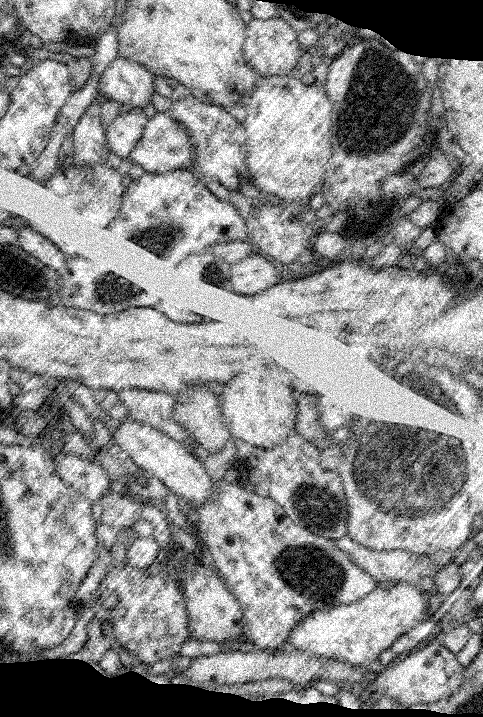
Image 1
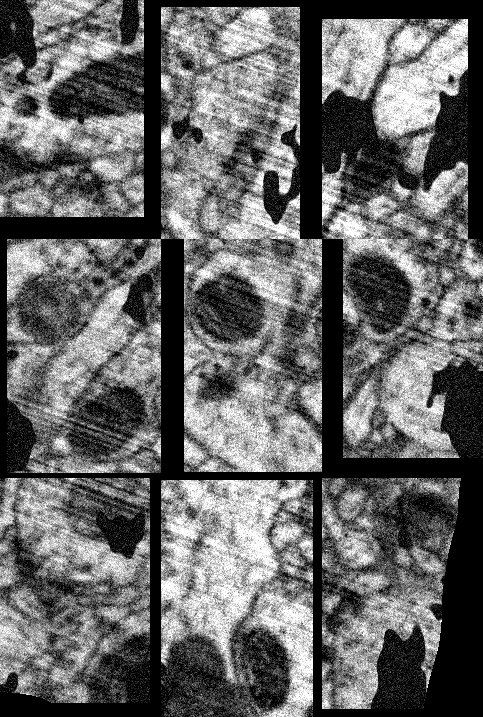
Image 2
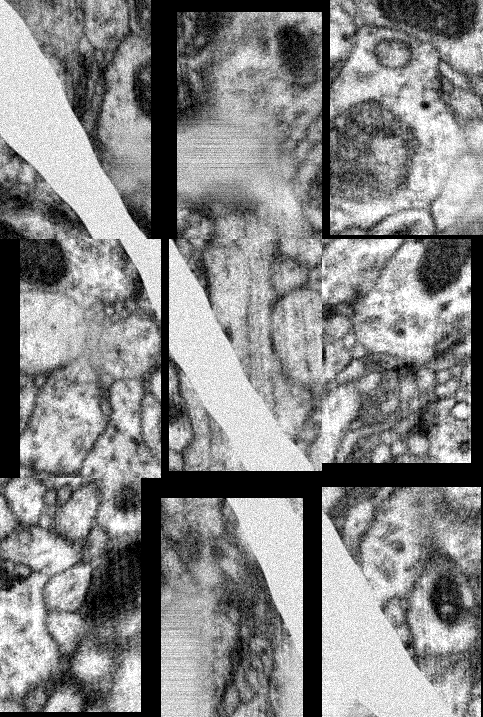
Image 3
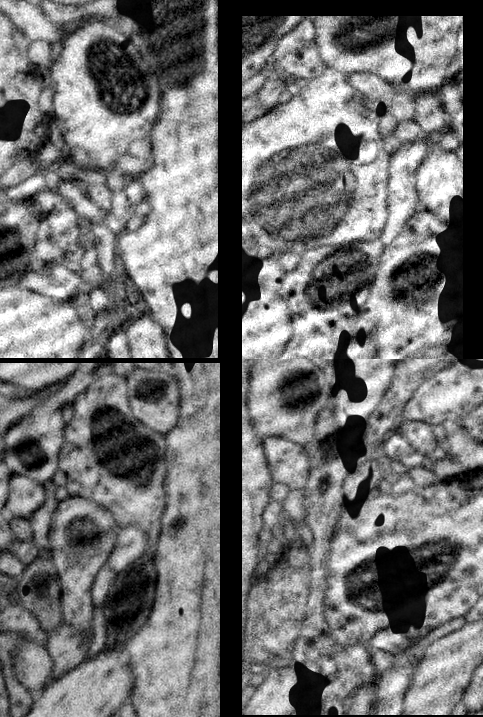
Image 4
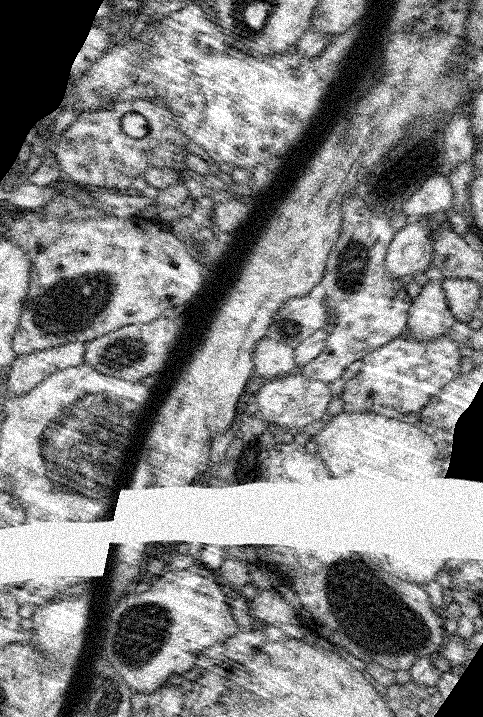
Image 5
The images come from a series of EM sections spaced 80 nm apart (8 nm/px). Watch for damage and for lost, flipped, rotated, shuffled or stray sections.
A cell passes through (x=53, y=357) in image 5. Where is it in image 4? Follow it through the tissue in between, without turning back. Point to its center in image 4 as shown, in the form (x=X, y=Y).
(x=404, y=196)

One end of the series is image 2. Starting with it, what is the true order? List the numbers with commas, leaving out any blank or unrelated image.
2, 4, 1, 5, 3

